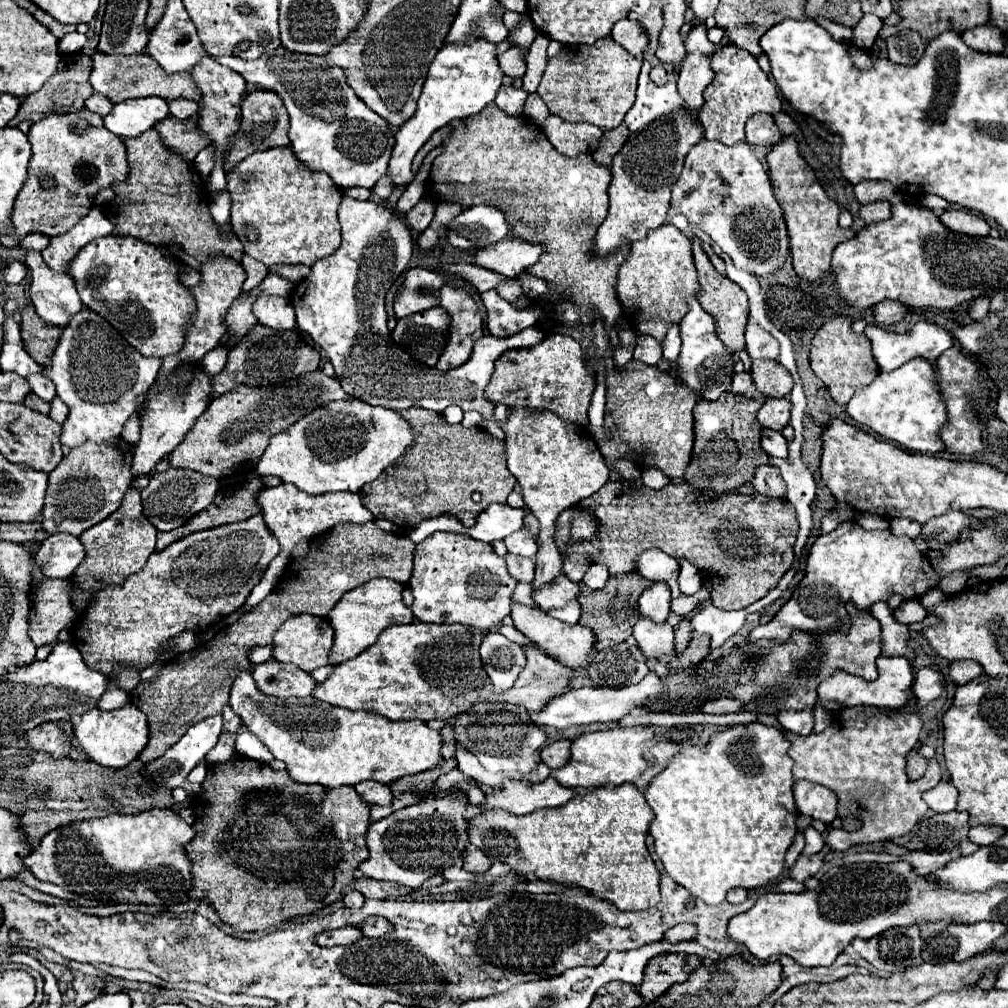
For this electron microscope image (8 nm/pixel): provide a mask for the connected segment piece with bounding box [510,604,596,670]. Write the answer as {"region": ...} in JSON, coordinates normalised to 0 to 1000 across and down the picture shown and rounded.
{"region":[[[508,599],[508,615],[510,615],[510,621],[522,629],[528,637],[532,637],[542,649],[546,649],[550,655],[558,657],[560,661],[563,663],[581,663],[583,661],[583,655],[585,655],[585,647],[589,643],[589,629],[585,627],[585,623],[581,621],[575,621],[575,619],[560,619],[548,611],[544,611],[542,607],[536,607],[534,603],[524,603],[524,601],[518,601],[518,599]]]}

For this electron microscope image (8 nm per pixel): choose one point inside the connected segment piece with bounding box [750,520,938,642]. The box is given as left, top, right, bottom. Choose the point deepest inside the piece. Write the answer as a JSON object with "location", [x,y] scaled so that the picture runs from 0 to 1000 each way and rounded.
{"location":[843,559]}

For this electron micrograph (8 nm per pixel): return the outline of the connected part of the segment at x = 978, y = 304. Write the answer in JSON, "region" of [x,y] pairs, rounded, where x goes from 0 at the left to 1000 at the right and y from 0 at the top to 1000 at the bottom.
{"region":[[[972,294],[972,296],[962,300],[960,312],[962,312],[964,317],[974,317],[980,312],[980,306],[982,306],[982,296],[980,294]]]}

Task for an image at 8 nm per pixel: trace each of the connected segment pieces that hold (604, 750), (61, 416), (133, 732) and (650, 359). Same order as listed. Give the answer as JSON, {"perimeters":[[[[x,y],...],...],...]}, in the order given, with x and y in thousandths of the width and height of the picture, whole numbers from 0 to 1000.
{"perimeters":[[[[611,722],[583,726],[567,736],[565,756],[548,764],[548,770],[563,782],[593,782],[601,778],[615,780],[625,776],[633,784],[639,784],[679,740],[700,738],[706,728],[708,726],[611,726]]],[[[56,393],[54,397],[52,397],[52,407],[50,407],[50,411],[48,411],[52,417],[56,417],[58,421],[62,421],[63,417],[65,417],[65,413],[67,413],[67,403]]],[[[125,698],[109,706],[93,702],[73,716],[73,730],[87,748],[87,752],[95,758],[107,762],[123,762],[141,746],[143,738],[147,736],[147,716],[133,698]]],[[[633,331],[631,333],[631,345],[629,345],[629,357],[635,357],[639,361],[653,361],[655,355],[657,355],[657,343],[655,339],[651,339],[649,335],[645,333],[637,333]]]]}

